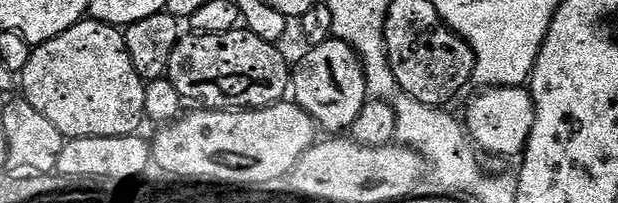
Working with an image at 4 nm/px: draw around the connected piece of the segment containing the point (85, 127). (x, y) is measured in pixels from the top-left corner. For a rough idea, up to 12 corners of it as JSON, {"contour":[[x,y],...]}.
{"contour":[[123,29],[32,48],[22,96],[64,139],[130,137],[143,78]]}

